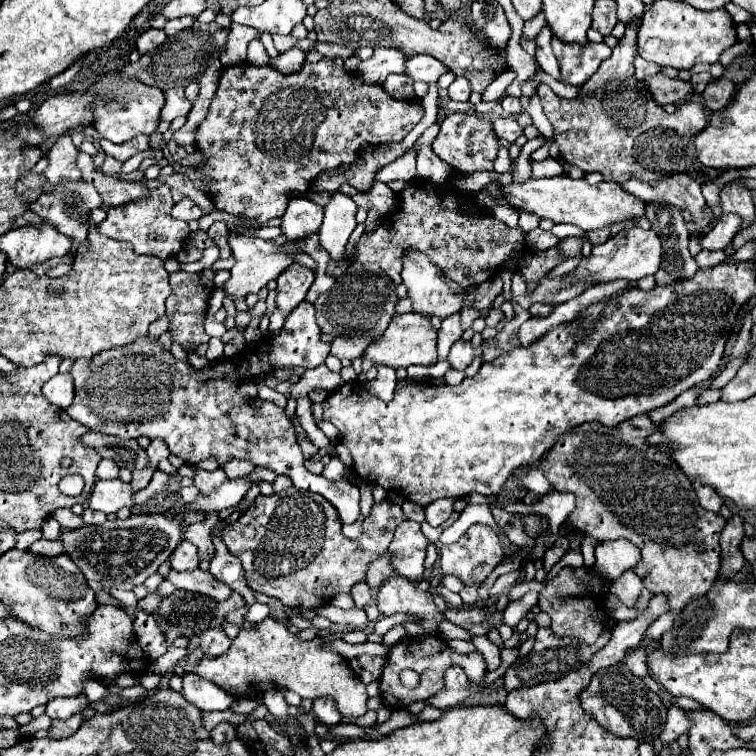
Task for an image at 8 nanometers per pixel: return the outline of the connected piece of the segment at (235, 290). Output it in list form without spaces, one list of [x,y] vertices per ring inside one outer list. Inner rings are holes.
[[[231,234],[229,236],[229,246],[235,256],[235,266],[231,268],[231,278],[223,284],[223,292],[231,298],[245,298],[247,294],[257,294],[267,282],[275,280],[279,276],[279,270],[285,270],[291,264],[291,256],[283,254],[277,246],[271,246],[267,240],[247,236],[247,234]]]

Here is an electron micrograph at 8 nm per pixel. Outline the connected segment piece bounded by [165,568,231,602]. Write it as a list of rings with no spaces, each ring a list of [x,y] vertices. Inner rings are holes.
[[[201,568],[195,570],[187,570],[187,572],[177,572],[171,570],[165,580],[169,580],[175,588],[179,590],[187,590],[187,592],[199,592],[199,594],[207,594],[211,598],[215,598],[217,602],[223,602],[229,594],[231,588],[223,582],[219,582],[211,572],[205,572]]]

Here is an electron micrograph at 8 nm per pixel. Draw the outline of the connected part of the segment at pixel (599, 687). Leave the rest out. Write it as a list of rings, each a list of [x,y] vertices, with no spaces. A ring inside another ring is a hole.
[[[619,662],[617,666],[603,668],[591,678],[589,688],[581,692],[581,706],[603,728],[621,738],[637,738],[639,742],[653,742],[653,738],[657,738],[657,734],[661,734],[661,730],[665,728],[667,706],[655,692],[651,692],[645,686],[643,678],[635,676],[623,662]]]

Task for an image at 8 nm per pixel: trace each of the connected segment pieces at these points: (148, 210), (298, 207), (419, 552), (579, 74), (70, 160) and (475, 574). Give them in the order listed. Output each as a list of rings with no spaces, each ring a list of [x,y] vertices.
[[[161,184],[161,186],[153,188],[149,192],[149,196],[143,196],[143,198],[139,198],[135,202],[127,202],[123,206],[109,208],[107,210],[107,218],[101,224],[97,224],[97,230],[103,236],[109,236],[109,238],[133,244],[133,250],[137,254],[157,256],[157,258],[165,260],[169,256],[175,256],[183,248],[185,238],[189,236],[187,222],[169,218],[171,206],[173,206],[171,192],[169,192],[169,188],[165,184]]]
[[[291,198],[283,216],[281,230],[289,242],[299,242],[309,234],[319,232],[323,220],[323,208],[309,198]]]
[[[413,520],[401,522],[395,530],[393,542],[389,544],[391,562],[393,562],[395,572],[413,582],[421,580],[421,576],[425,572],[423,560],[425,560],[427,544],[429,544],[429,540],[423,536],[417,522],[413,522]]]
[[[553,38],[553,52],[559,60],[559,82],[581,86],[597,72],[599,64],[607,60],[613,50],[607,44],[589,42],[589,46],[569,46]]]
[[[63,134],[53,148],[47,154],[47,168],[43,170],[45,176],[45,184],[41,186],[41,194],[51,194],[55,190],[57,184],[61,184],[63,180],[73,180],[73,182],[81,182],[81,172],[77,168],[77,148],[71,142],[71,134]]]
[[[471,526],[455,544],[441,546],[441,570],[465,584],[481,584],[503,558],[499,536],[487,526]]]

